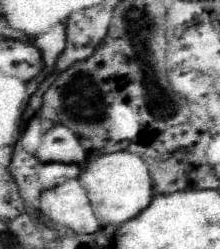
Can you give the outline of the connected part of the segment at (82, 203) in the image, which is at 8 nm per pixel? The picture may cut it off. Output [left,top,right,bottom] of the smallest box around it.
[39,179,101,233]

